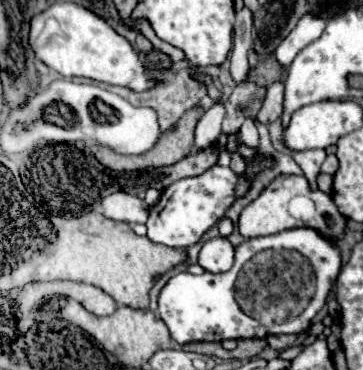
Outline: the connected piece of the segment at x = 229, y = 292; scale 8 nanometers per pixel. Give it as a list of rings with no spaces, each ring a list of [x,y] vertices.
[[[290,228],[290,230],[284,230],[284,232],[278,232],[278,234],[272,234],[272,236],[258,236],[258,238],[250,238],[246,240],[244,244],[236,246],[236,260],[234,260],[234,266],[224,272],[224,274],[212,274],[212,272],[204,272],[200,276],[194,276],[190,272],[180,272],[176,274],[174,278],[170,278],[170,282],[164,286],[164,290],[160,292],[160,300],[158,300],[158,312],[160,312],[160,318],[166,322],[166,326],[170,328],[170,334],[172,338],[178,342],[178,344],[186,344],[186,342],[200,342],[200,340],[226,340],[226,338],[264,338],[264,336],[270,336],[270,334],[300,334],[304,332],[312,318],[316,316],[316,312],[326,304],[326,298],[328,298],[328,292],[332,290],[334,286],[334,280],[340,272],[340,250],[338,246],[326,238],[324,234],[320,234],[316,228]]]

